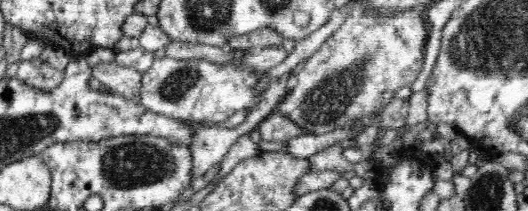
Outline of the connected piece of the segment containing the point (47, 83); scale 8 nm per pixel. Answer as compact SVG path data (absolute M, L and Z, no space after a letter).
M31 59L19 63L16 76L28 85L49 92L62 83L64 71L52 68L39 59Z

